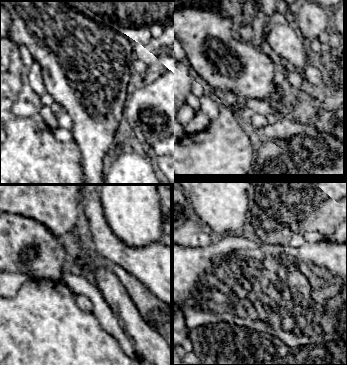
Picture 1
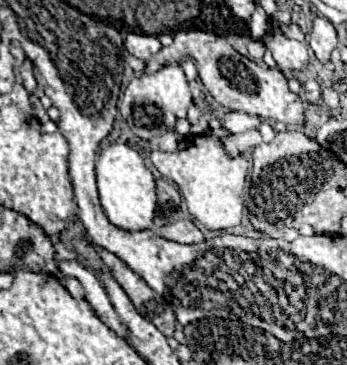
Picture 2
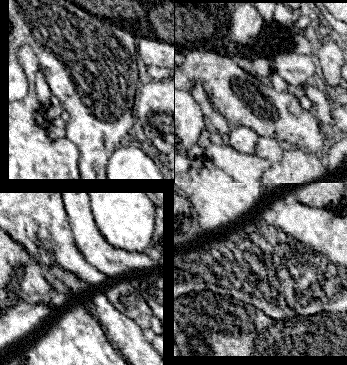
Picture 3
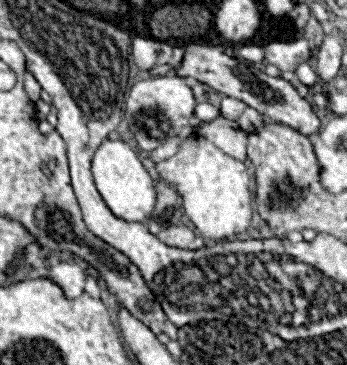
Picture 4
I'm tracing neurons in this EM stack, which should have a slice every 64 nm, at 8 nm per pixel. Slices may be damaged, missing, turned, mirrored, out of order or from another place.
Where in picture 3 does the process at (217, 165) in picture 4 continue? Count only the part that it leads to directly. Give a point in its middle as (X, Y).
(231, 208)

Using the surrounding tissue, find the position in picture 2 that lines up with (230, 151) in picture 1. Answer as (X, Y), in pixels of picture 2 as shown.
(227, 154)

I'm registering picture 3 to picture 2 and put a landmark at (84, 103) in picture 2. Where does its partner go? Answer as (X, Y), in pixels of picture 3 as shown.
(98, 107)

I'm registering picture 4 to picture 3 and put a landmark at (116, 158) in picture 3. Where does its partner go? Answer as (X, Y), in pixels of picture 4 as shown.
(103, 154)

